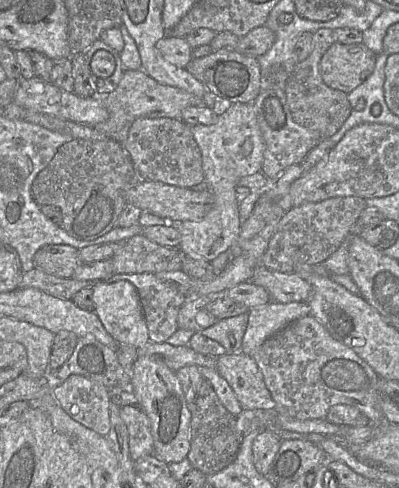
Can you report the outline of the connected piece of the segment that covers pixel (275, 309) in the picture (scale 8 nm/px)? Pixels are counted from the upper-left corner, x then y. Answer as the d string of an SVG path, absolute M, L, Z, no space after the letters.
M306 302L270 303L248 311L249 320L242 339L241 353L250 355L265 340L282 330L291 322L310 315L310 307Z

